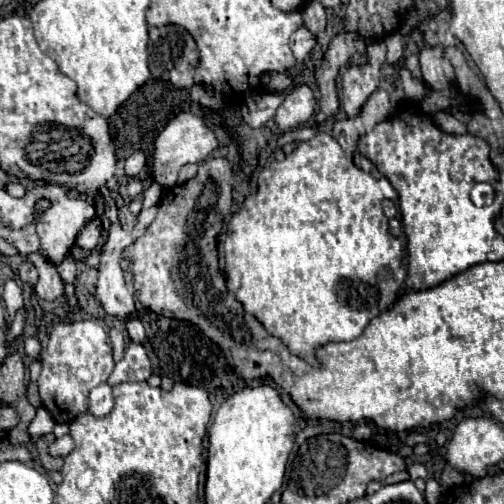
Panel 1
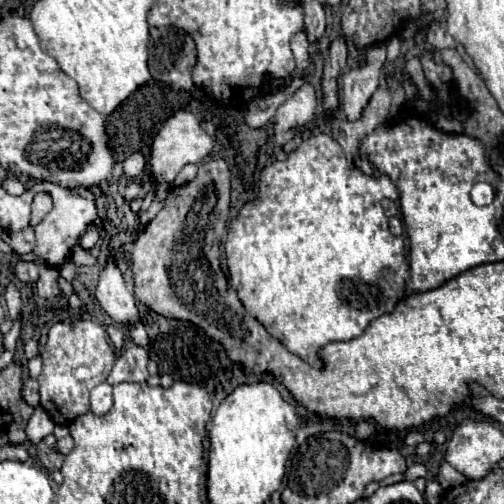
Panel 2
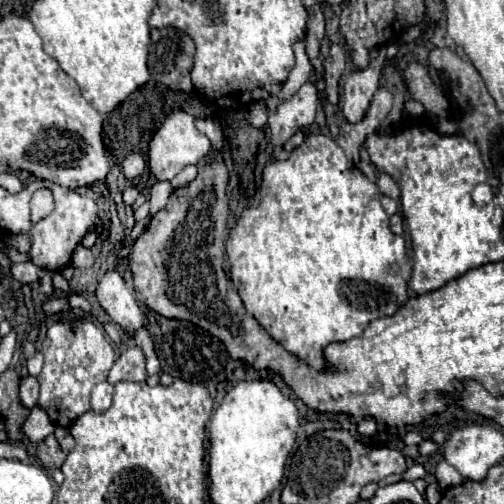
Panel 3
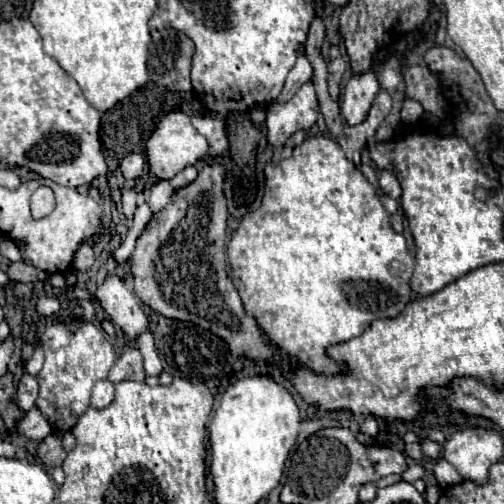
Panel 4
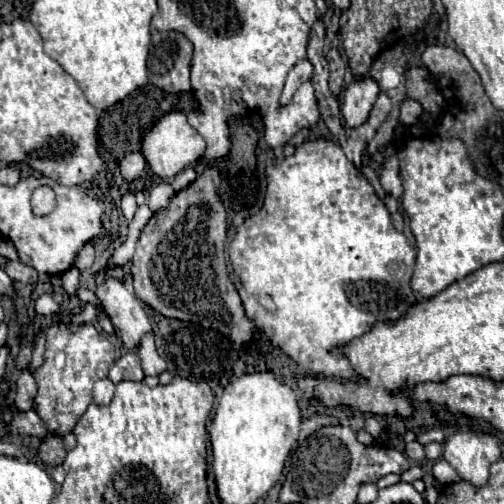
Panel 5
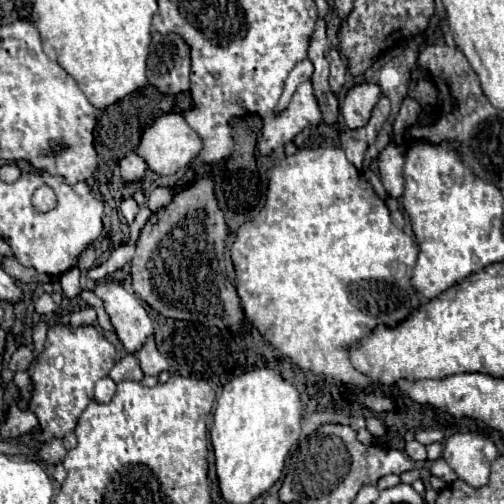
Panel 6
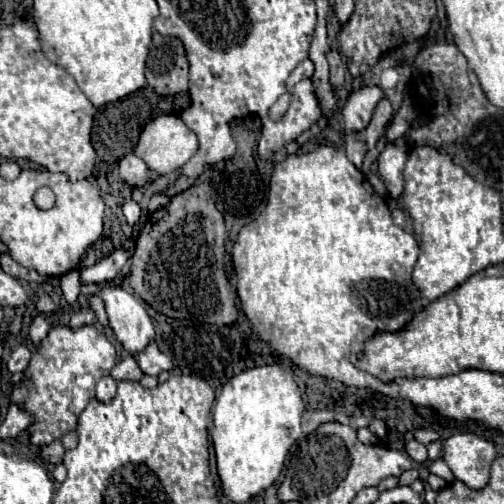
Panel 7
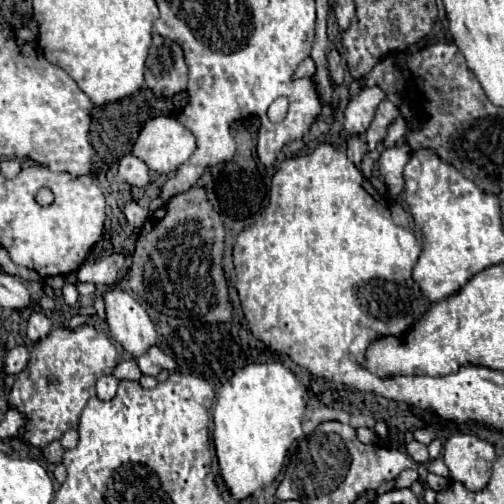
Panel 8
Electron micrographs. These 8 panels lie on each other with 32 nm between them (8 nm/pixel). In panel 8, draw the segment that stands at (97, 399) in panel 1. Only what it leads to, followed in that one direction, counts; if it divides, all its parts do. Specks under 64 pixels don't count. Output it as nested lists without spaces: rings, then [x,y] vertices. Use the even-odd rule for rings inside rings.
[[[102,376],[96,382],[96,396],[100,400],[112,400],[116,396],[116,388],[118,388],[118,380],[114,376]]]

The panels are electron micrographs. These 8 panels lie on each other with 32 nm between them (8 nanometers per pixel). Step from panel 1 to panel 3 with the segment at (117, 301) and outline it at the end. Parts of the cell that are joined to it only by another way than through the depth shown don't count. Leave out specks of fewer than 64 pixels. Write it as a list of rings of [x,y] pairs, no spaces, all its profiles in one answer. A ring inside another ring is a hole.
[[[108,270],[98,288],[96,288],[96,298],[100,306],[106,310],[106,314],[112,318],[112,322],[120,324],[124,330],[130,334],[144,326],[144,316],[140,312],[138,300],[134,294],[126,288],[122,276],[116,270]]]

